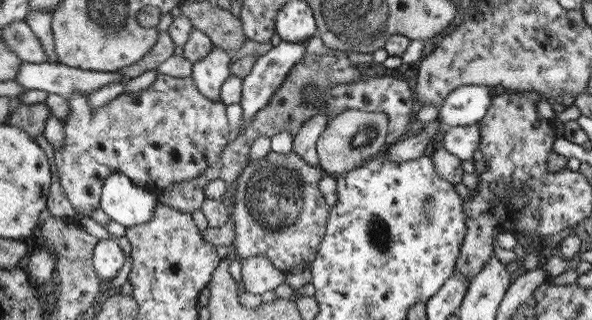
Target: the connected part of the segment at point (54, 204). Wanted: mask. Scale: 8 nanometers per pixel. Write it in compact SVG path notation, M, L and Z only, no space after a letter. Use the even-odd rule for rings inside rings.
M37 138L39 148L43 148L43 152L47 154L47 162L49 162L49 170L51 170L51 186L49 186L49 200L47 200L47 208L51 212L51 216L55 218L73 218L75 212L71 208L71 204L67 202L63 188L59 184L59 174L57 174L57 166L55 166L55 148L43 138Z

